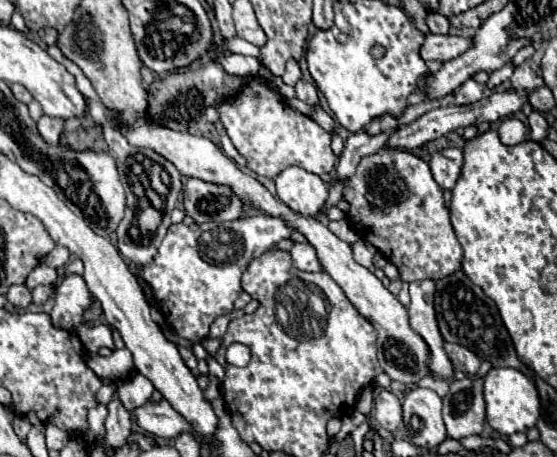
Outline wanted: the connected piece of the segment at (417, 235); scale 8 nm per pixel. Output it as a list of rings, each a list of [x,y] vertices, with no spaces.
[[[382,148],[382,152],[362,158],[354,176],[346,182],[344,198],[350,202],[348,220],[358,230],[360,238],[366,240],[368,244],[376,246],[378,252],[382,252],[398,268],[400,278],[404,282],[426,280],[426,278],[440,280],[440,278],[450,276],[452,272],[460,270],[462,246],[452,230],[450,212],[446,210],[446,204],[442,198],[442,188],[432,180],[430,166],[424,160],[420,160],[408,152],[402,152],[402,150]]]

